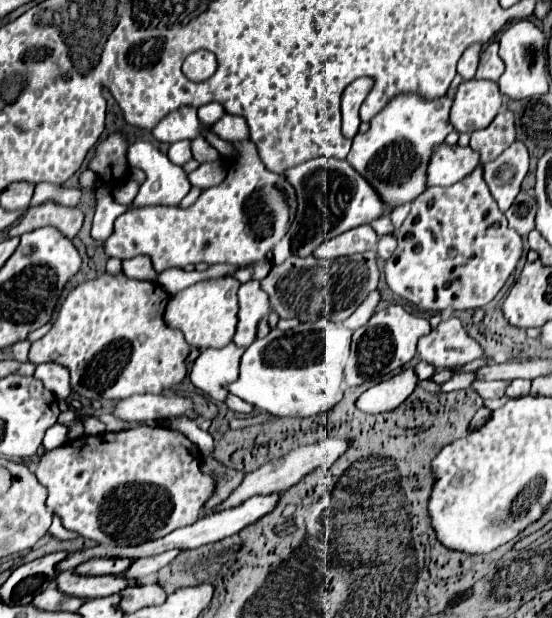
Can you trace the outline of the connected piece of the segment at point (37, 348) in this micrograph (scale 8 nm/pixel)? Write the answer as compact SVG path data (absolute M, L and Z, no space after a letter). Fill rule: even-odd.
M102 274L96 280L88 280L76 286L58 310L52 328L36 342L32 342L28 360L32 364L56 362L70 370L72 390L88 400L124 400L134 394L160 394L186 376L186 356L190 346L180 330L172 330L164 324L162 312L168 302L168 294L154 282L130 280L124 274Z

